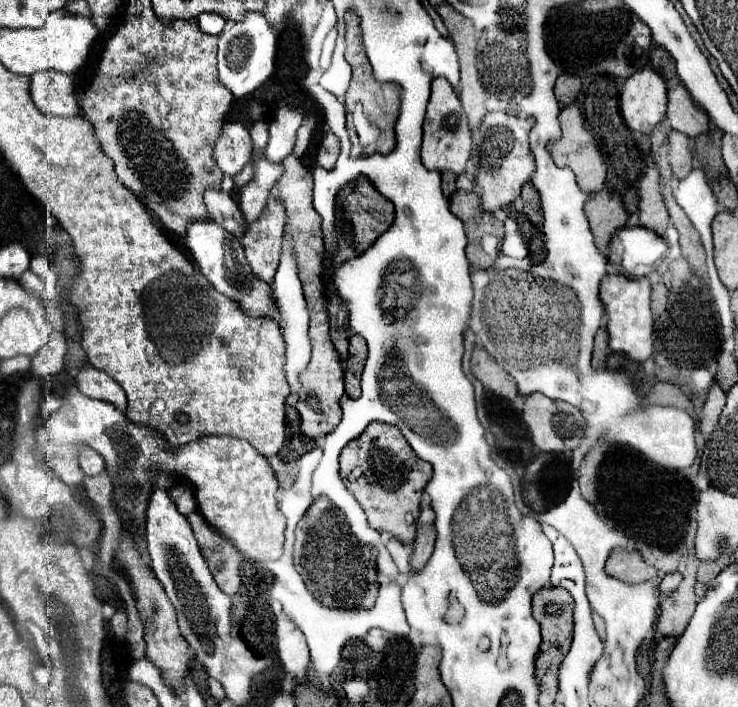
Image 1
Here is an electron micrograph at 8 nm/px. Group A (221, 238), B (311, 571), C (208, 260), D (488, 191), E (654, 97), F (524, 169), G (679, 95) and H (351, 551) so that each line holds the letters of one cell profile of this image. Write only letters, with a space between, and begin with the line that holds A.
A C
B H
D F
E
G

